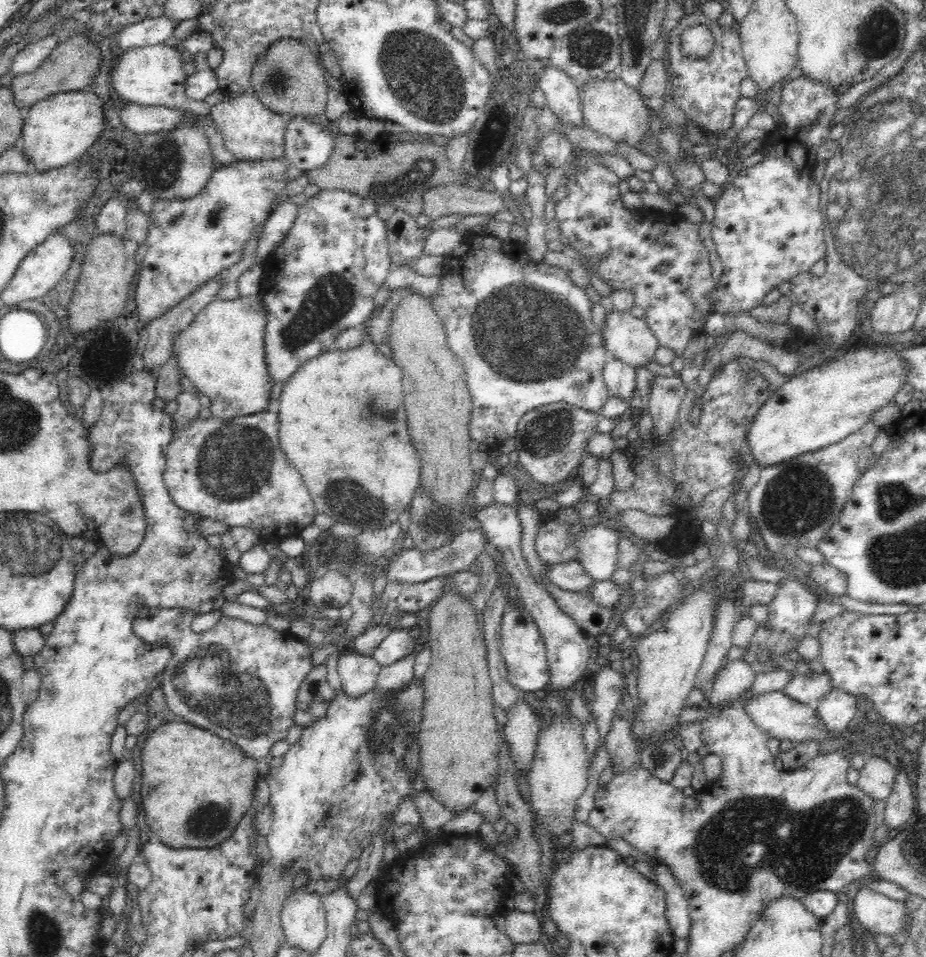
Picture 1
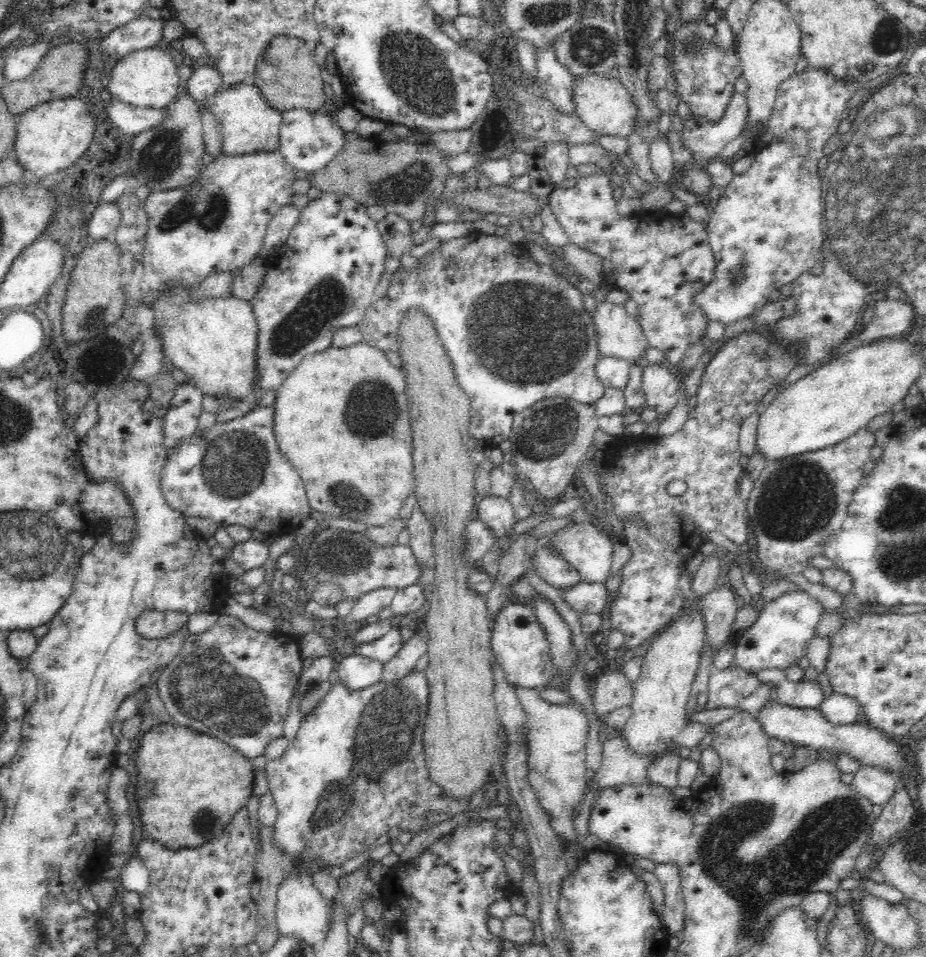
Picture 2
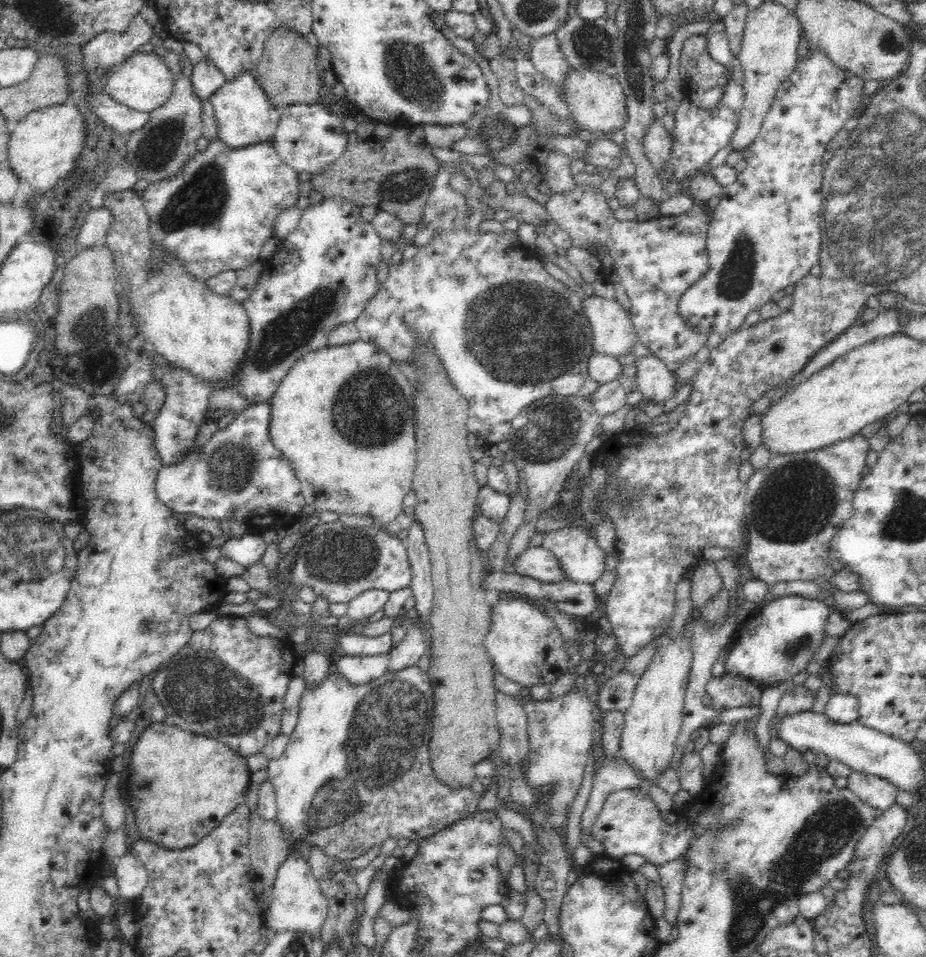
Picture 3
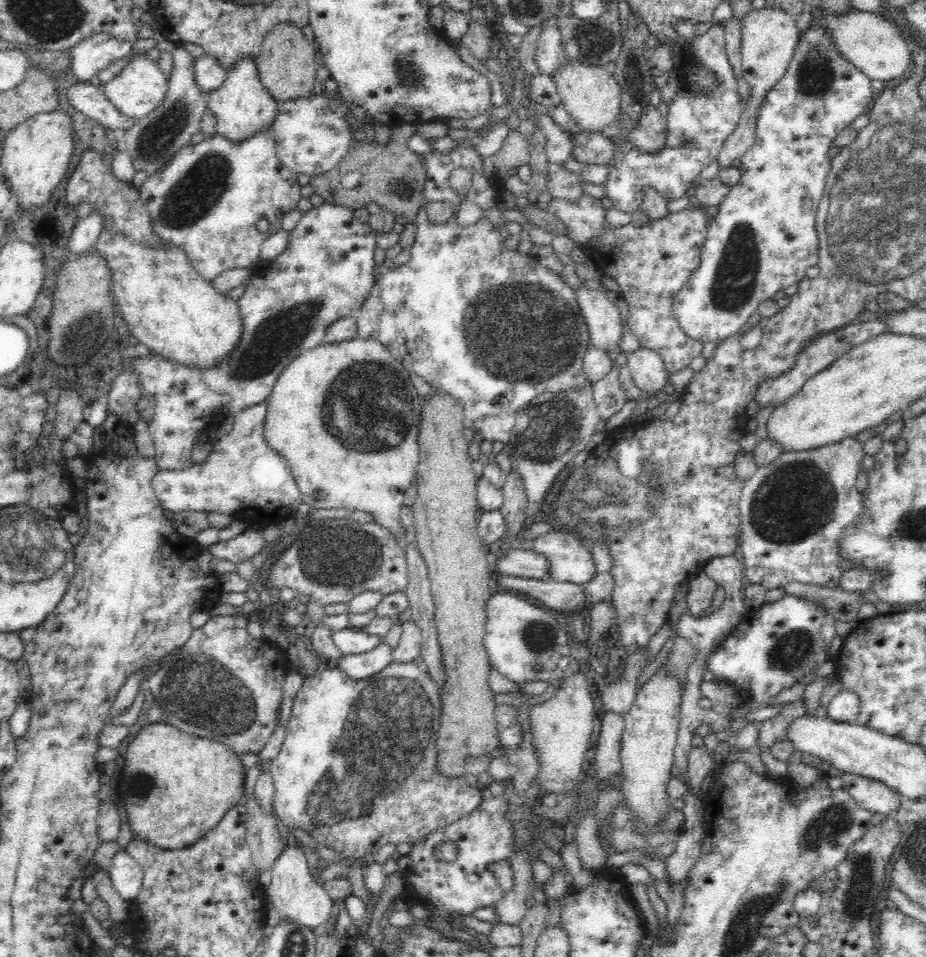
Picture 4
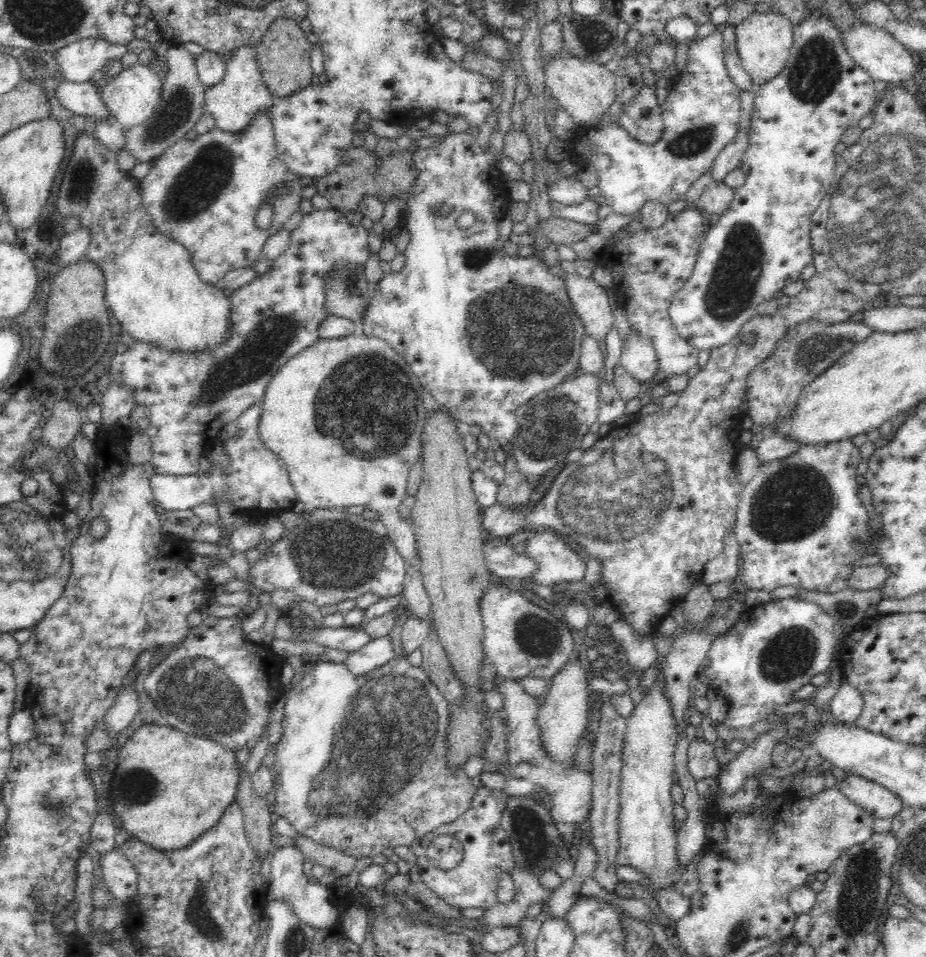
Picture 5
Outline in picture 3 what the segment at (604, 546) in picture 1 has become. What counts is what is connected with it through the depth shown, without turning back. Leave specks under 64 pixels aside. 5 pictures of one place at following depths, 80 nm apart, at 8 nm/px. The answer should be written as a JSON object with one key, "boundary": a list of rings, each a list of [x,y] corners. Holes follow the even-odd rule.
{"boundary":[[[569,527],[552,530],[552,532],[545,534],[540,548],[548,550],[558,560],[558,568],[562,569],[562,573],[570,581],[593,583],[606,572],[604,570],[606,560],[604,552],[596,545],[594,533],[591,533],[591,530]]]}

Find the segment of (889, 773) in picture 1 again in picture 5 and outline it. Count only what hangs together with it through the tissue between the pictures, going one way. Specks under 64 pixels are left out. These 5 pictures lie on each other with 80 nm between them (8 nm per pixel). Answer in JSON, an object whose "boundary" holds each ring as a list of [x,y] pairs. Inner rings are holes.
{"boundary":[[[830,766],[827,772],[831,772],[835,777],[833,787],[841,790],[842,794],[874,819],[890,820],[904,808],[897,794],[870,779],[833,766]]]}

